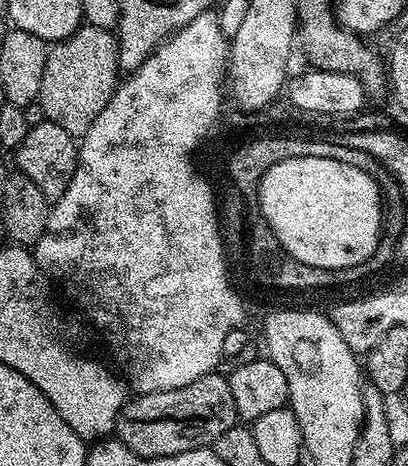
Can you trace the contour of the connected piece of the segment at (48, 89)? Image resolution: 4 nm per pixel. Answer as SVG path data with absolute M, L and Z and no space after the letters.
M83 24L67 40L48 47L47 64L43 68L43 88L40 104L48 121L59 124L63 132L80 136L95 124L95 116L107 108L107 100L119 85L117 51L119 47L113 30Z

